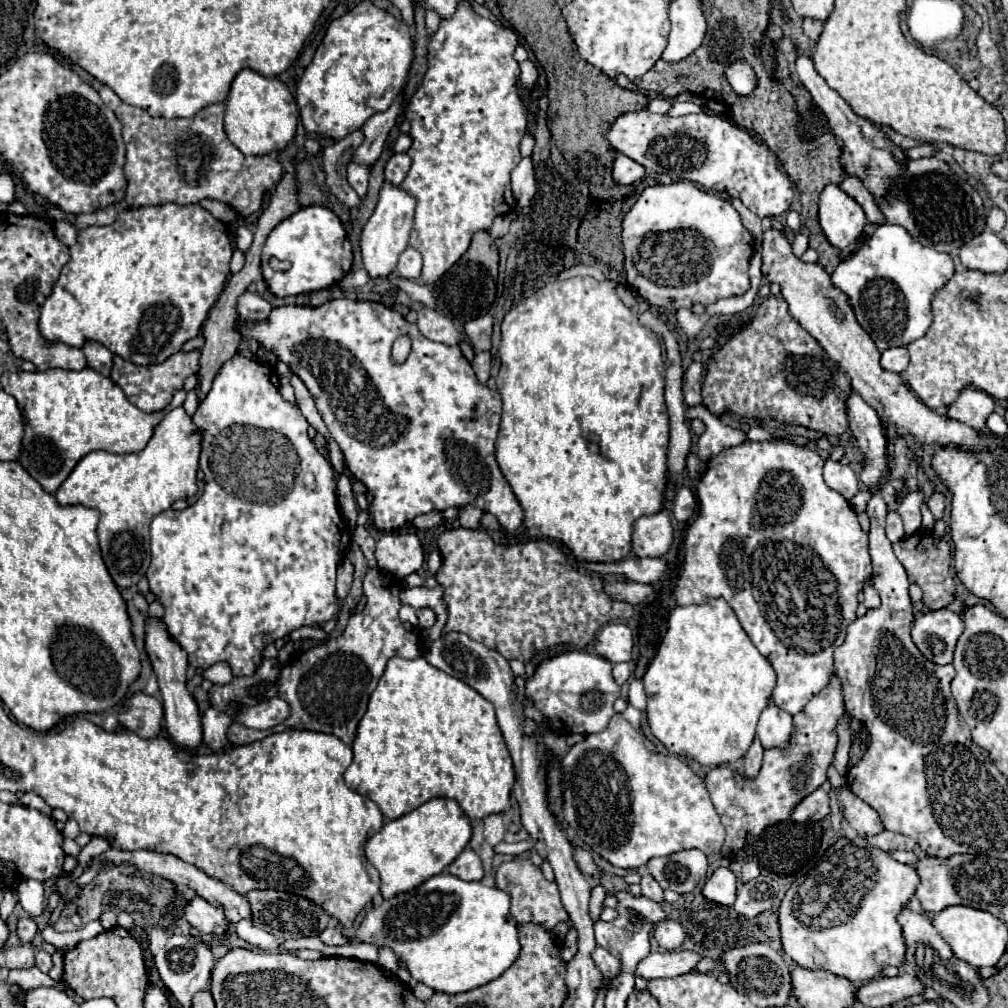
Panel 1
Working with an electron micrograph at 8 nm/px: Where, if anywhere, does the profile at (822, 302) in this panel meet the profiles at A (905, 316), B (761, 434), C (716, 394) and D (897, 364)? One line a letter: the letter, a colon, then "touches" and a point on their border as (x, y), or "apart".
A: touches (855, 315)
B: apart
C: touches (817, 342)
D: touches (886, 369)

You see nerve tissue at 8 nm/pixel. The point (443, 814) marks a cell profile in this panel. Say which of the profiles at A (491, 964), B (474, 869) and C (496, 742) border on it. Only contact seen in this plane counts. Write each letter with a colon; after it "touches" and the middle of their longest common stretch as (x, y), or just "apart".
A: touches (415, 887)
B: touches (456, 857)
C: touches (431, 799)

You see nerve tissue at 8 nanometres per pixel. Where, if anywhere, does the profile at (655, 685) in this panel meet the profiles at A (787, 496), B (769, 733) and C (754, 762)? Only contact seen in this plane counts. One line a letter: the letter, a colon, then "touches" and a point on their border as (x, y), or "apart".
A: touches (744, 631)
B: touches (759, 717)
C: touches (747, 749)

